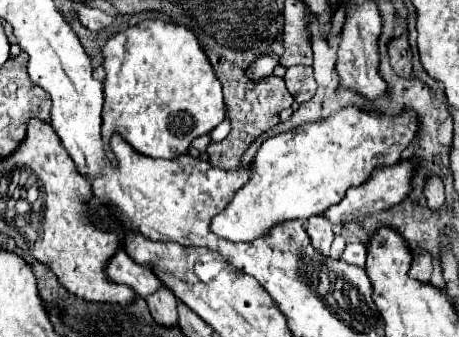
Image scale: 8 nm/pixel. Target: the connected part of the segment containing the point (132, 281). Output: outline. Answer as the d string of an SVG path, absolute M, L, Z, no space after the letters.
M117 250L117 254L107 266L107 274L113 282L127 284L129 288L133 288L135 294L141 298L147 298L149 294L153 294L153 290L159 290L163 286L157 274L153 274L153 266L141 266L133 262L125 254L125 250Z

